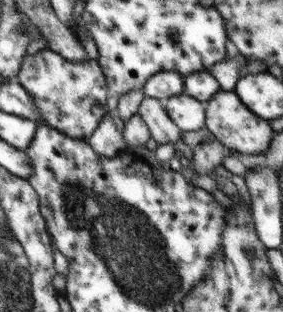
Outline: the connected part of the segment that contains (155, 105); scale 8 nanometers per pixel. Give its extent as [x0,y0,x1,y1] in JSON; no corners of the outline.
[138,97,183,144]

